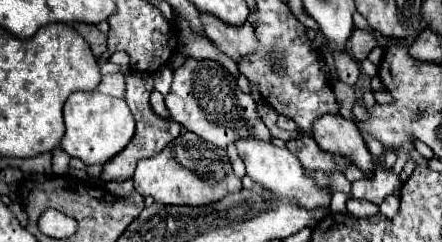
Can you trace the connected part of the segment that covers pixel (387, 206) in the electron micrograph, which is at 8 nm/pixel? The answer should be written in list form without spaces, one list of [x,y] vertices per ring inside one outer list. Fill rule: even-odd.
[[[389,195],[389,197],[381,203],[379,213],[381,213],[383,217],[387,217],[387,219],[395,217],[395,213],[397,213],[397,199],[395,199],[395,195]]]

